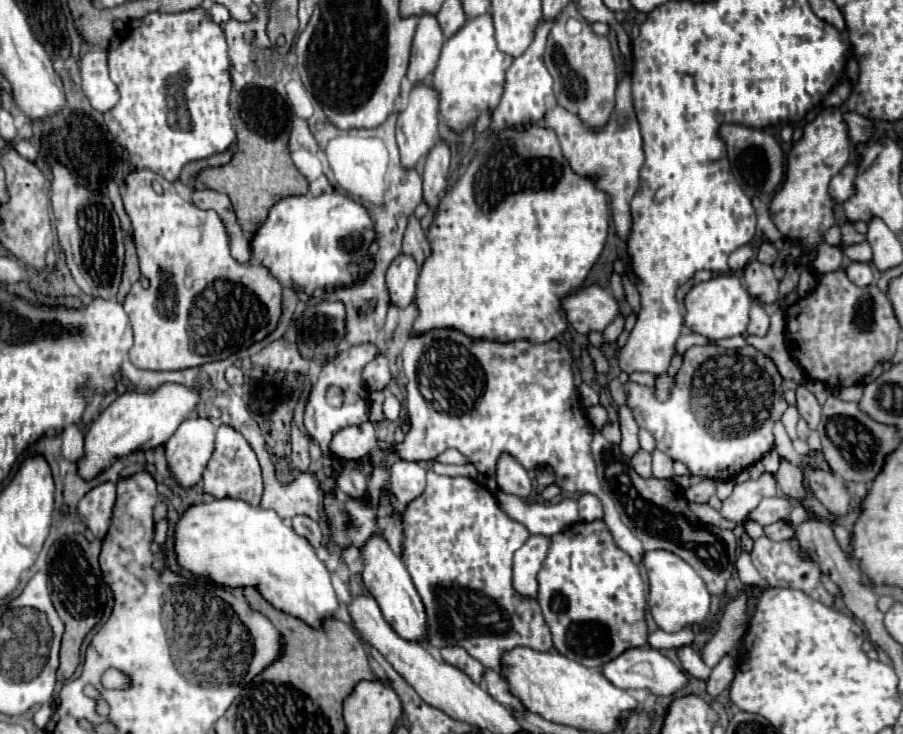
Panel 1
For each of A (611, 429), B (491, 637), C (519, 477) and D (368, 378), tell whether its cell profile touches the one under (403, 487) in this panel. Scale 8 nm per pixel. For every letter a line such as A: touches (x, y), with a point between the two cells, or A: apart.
A: apart
B: touches (422, 491)
C: apart
D: apart

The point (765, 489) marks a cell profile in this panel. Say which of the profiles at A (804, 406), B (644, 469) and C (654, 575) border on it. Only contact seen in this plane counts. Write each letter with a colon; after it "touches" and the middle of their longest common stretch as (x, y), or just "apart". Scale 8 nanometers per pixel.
A: apart
B: apart
C: apart

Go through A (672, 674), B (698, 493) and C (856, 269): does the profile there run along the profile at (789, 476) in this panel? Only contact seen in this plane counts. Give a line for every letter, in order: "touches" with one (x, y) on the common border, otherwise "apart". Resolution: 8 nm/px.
A: apart
B: apart
C: apart

